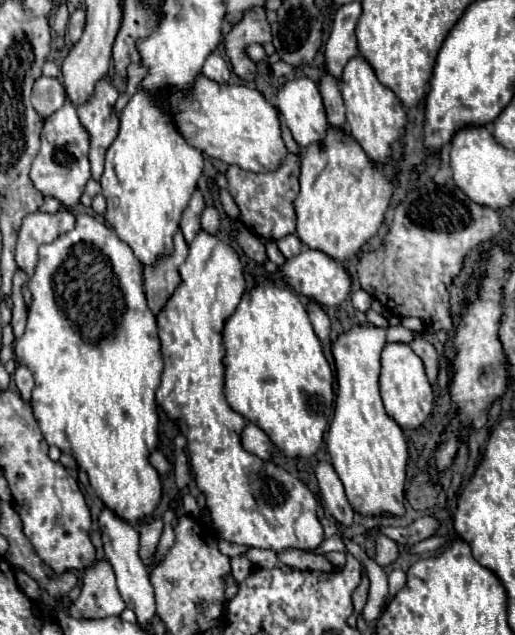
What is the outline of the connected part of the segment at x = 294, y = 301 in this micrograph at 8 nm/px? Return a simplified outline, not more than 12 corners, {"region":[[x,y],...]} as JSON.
{"region":[[245,291],[225,321],[227,403],[311,457],[333,371],[301,297]]}

